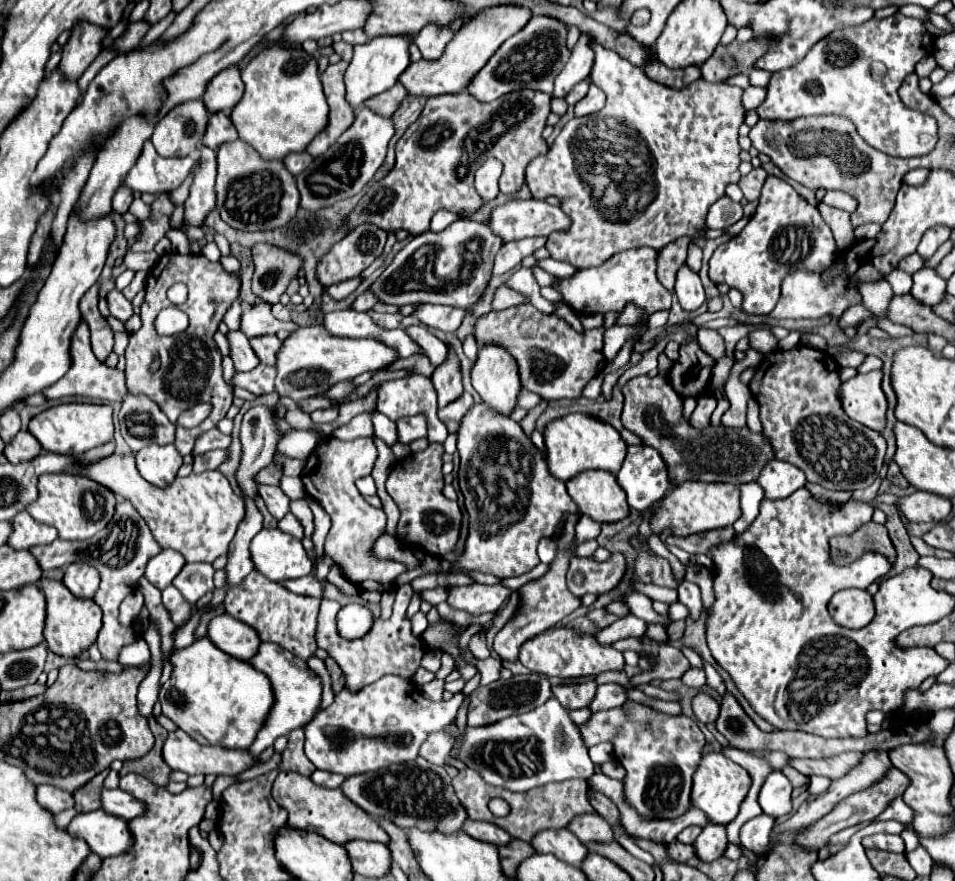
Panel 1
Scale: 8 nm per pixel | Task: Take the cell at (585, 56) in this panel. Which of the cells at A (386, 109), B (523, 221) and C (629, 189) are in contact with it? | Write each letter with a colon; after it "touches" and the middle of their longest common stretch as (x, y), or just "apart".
A: apart
B: apart
C: touches (592, 60)

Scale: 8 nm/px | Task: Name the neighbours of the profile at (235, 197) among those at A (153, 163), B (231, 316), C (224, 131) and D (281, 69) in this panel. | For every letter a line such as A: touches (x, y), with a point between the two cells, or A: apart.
A: apart
B: apart
C: touches (226, 142)
D: touches (257, 151)

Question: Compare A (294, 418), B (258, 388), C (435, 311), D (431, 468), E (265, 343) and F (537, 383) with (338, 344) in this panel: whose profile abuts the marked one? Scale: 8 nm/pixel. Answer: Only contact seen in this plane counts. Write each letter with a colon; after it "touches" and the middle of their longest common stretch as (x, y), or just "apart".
A: touches (289, 397)
B: touches (275, 377)
C: apart
D: apart
E: touches (276, 353)
F: apart

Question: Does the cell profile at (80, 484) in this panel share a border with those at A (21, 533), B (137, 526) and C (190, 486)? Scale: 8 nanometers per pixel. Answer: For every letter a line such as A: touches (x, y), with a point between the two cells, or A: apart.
A: touches (42, 522)
B: touches (96, 532)
C: touches (98, 482)

